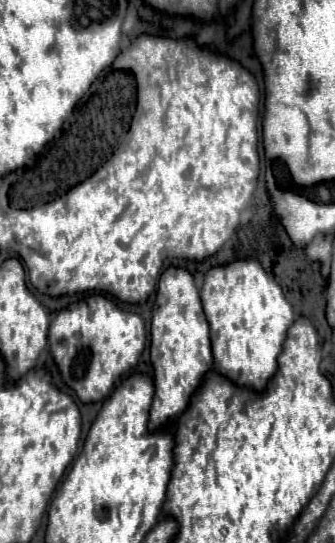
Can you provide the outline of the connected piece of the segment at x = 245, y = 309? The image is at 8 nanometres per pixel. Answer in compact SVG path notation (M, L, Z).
M235 259L233 263L215 265L207 271L201 287L201 301L203 301L205 317L211 327L213 361L217 371L233 379L237 385L249 385L261 391L277 371L277 357L281 353L287 327L295 321L293 307L287 301L281 285L263 269L263 265L257 259Z

